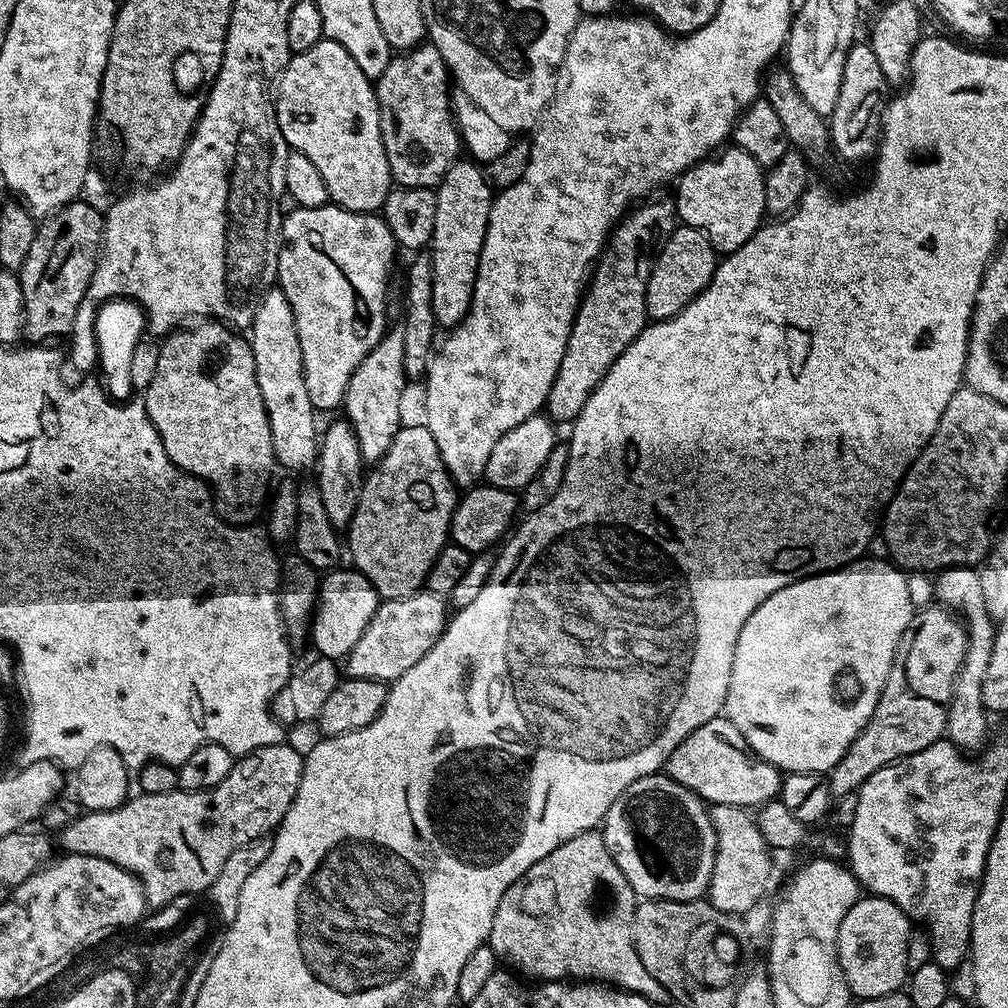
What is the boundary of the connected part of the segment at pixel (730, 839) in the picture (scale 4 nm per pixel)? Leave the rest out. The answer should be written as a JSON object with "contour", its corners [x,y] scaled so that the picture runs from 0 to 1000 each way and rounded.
{"contour":[[[708,798],[702,802],[702,811],[710,828],[710,850],[700,892],[720,907],[737,910],[738,905],[744,904],[757,891],[758,884],[762,881],[762,872],[766,869],[767,846],[756,831],[743,803]]]}

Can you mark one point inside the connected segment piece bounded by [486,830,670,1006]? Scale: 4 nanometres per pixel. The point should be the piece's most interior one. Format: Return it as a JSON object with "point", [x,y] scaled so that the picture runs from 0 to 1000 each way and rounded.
{"point":[564,910]}

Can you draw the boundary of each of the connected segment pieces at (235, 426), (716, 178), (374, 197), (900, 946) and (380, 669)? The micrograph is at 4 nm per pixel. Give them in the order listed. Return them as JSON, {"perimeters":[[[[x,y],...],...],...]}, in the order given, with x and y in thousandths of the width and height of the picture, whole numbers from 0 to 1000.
{"perimeters":[[[[209,315],[201,319],[194,319],[191,325],[180,323],[164,332],[158,338],[157,364],[153,366],[153,375],[149,378],[149,383],[142,386],[141,396],[143,406],[149,415],[149,419],[157,427],[161,435],[161,442],[165,450],[170,454],[172,460],[188,472],[195,472],[203,480],[209,482],[210,498],[214,502],[214,511],[225,520],[231,522],[250,522],[255,519],[254,515],[259,515],[260,509],[264,504],[264,497],[268,492],[268,482],[270,467],[275,467],[276,461],[272,450],[272,438],[268,435],[268,415],[264,415],[264,403],[260,399],[260,387],[256,387],[256,375],[252,367],[252,347],[245,336],[242,337],[237,328],[231,327],[227,322],[217,320]]],[[[722,145],[711,150],[705,157],[694,160],[674,176],[669,193],[674,221],[700,232],[711,251],[721,252],[732,248],[732,244],[739,242],[759,221],[759,174],[759,168],[734,147]]],[[[319,39],[308,50],[295,52],[282,64],[272,91],[274,120],[283,141],[291,151],[304,153],[312,166],[319,172],[328,201],[345,206],[348,210],[372,211],[380,207],[381,197],[390,186],[389,170],[383,157],[377,128],[377,106],[373,100],[370,80],[359,73],[359,68],[335,46],[335,42]]],[[[858,888],[835,911],[829,932],[829,949],[841,975],[841,983],[850,993],[875,990],[894,983],[902,967],[899,938],[903,914],[897,905],[875,889]]],[[[424,585],[407,589],[403,593],[378,594],[375,605],[367,613],[359,633],[351,640],[351,645],[343,653],[343,667],[348,673],[367,673],[391,677],[407,661],[419,657],[425,646],[435,637],[446,614],[446,599],[441,592]]]]}

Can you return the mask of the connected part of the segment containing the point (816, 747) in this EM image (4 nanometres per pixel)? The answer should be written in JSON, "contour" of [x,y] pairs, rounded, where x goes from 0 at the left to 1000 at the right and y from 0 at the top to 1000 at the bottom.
{"contour":[[[854,554],[838,563],[829,563],[825,567],[813,567],[811,571],[801,571],[789,575],[784,581],[776,581],[776,585],[768,585],[744,613],[736,621],[736,629],[732,629],[732,637],[728,641],[728,657],[724,661],[724,681],[720,688],[717,709],[740,732],[742,740],[748,743],[760,756],[764,756],[775,767],[800,766],[803,764],[823,764],[843,744],[847,732],[863,716],[863,708],[867,708],[867,700],[871,700],[871,692],[875,688],[875,681],[879,681],[879,673],[883,669],[883,661],[887,657],[887,649],[891,645],[891,637],[905,616],[907,600],[905,587],[901,584],[902,572],[888,560],[877,556],[861,556]]]}

